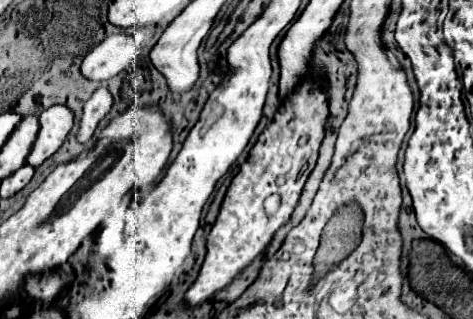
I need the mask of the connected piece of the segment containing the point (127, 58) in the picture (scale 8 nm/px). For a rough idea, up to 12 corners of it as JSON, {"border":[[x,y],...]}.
{"border":[[109,35],[85,55],[81,75],[107,81],[145,53],[133,35]]}

